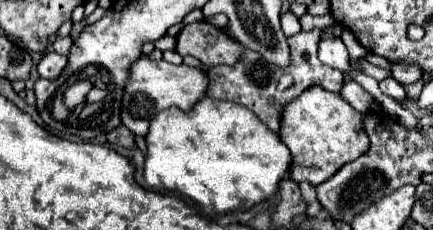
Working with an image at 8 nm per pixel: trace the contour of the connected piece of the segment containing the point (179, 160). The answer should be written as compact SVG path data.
M206 98L198 100L198 104L190 110L168 108L162 110L150 120L148 134L144 136L148 152L144 160L144 180L154 190L168 190L180 196L188 196L194 200L204 212L210 214L226 214L226 212L242 212L252 208L254 204L272 196L278 188L280 178L290 168L290 150L282 144L278 134L270 132L254 112L242 108L234 102Z

